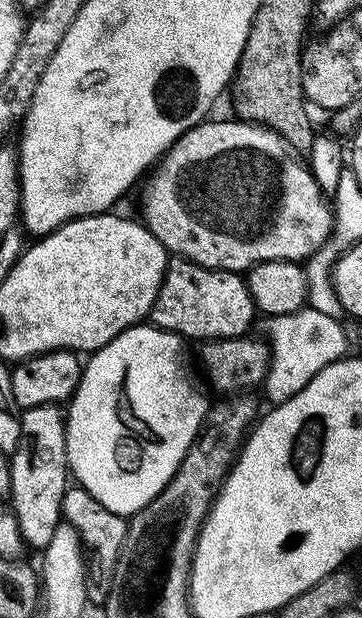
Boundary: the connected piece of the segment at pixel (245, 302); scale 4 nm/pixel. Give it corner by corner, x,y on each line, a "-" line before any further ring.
174,258
167,263
148,320
155,328
163,328
165,332
205,342
247,335
254,316
254,299
239,273
222,272
219,268
205,268
191,260

